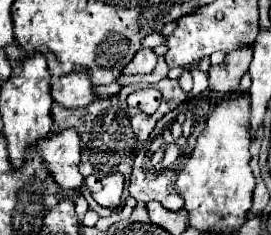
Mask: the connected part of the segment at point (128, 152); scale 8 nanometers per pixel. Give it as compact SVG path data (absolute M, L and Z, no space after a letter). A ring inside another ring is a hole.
M166 78L166 80L158 82L154 88L158 88L162 92L162 104L160 104L160 108L152 116L146 116L144 112L126 106L126 98L132 92L132 86L122 88L112 98L94 100L86 108L78 108L78 112L66 112L66 108L58 108L58 104L54 104L54 108L52 108L52 122L58 124L58 130L74 128L78 132L78 136L80 136L80 152L82 152L80 172L84 176L88 176L88 174L106 176L106 174L112 174L112 172L122 172L126 182L130 180L132 162L134 162L136 154L144 148L146 140L150 138L156 122L164 114L172 112L174 108L178 108L180 104L184 104L188 100L188 94L182 92L178 80Z

